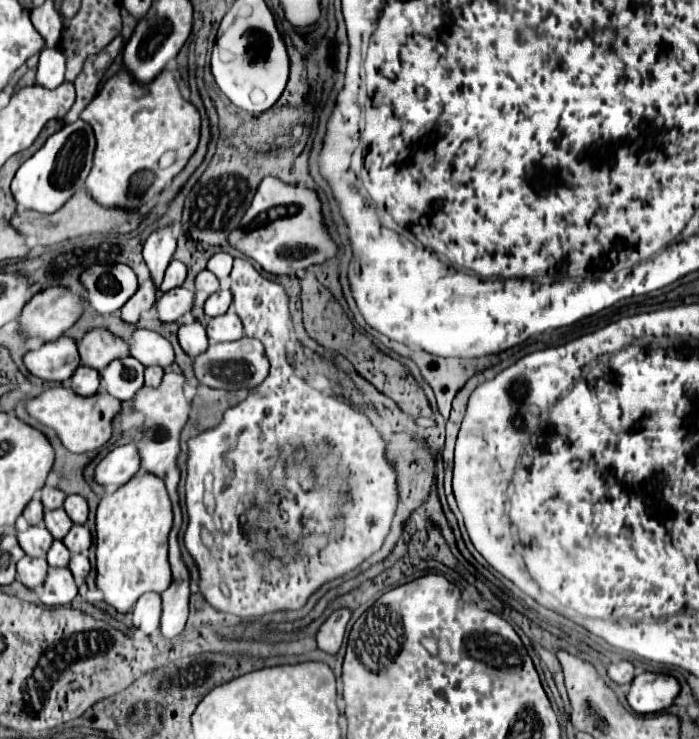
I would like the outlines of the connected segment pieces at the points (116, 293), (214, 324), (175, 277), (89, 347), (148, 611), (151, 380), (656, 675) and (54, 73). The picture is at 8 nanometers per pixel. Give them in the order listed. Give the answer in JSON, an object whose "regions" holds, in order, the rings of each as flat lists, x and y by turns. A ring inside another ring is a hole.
{"regions":[[[125,264,93,266,83,272,81,282,85,284,89,304,99,314,113,314,137,292,137,276]],[[231,308,229,312,215,316,207,324,207,336,211,342,229,342,229,340,239,340,243,336,243,324,241,318,235,314]],[[171,260,167,272,165,272,165,280,161,284,161,292,167,292,171,288,177,288,185,282,185,276,187,276,187,268,183,266,183,262,179,260]],[[99,328,83,336,83,340,79,342,79,354,81,354,81,364,91,366,95,370,103,370,115,358,129,356,129,346,127,340,115,336,109,330]],[[143,594,133,610,133,626,143,634,153,634,159,630,161,618,161,596,159,594]],[[159,366,147,368,147,370,145,370,145,386,151,386,151,388,159,386,163,374,165,374,165,372,163,372,163,368,159,368]],[[643,672,635,676,627,700,637,714,655,714,667,710,679,690,681,686,677,678,665,676,661,672]],[[45,48,39,56,37,84,57,88,65,80,65,56,59,48]]]}

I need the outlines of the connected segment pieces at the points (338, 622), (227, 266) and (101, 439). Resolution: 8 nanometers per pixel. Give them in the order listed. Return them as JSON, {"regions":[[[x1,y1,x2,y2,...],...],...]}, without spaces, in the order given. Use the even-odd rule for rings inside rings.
{"regions":[[[341,608,335,610,319,628,317,632,317,646,323,652,335,654,343,642,343,634,345,634,345,626,351,618,351,610,349,608]],[[217,252,209,262,207,262,207,270,211,270,219,280,229,276,233,266,233,256,227,252]],[[49,388,37,398,27,402,27,412,37,418,41,424,51,426,57,436,61,438,63,446,75,454,85,454,99,450,103,444,109,442,113,436,113,418,121,412,121,402,117,398,111,398,107,390,99,390,93,396,79,396,71,388]]]}

